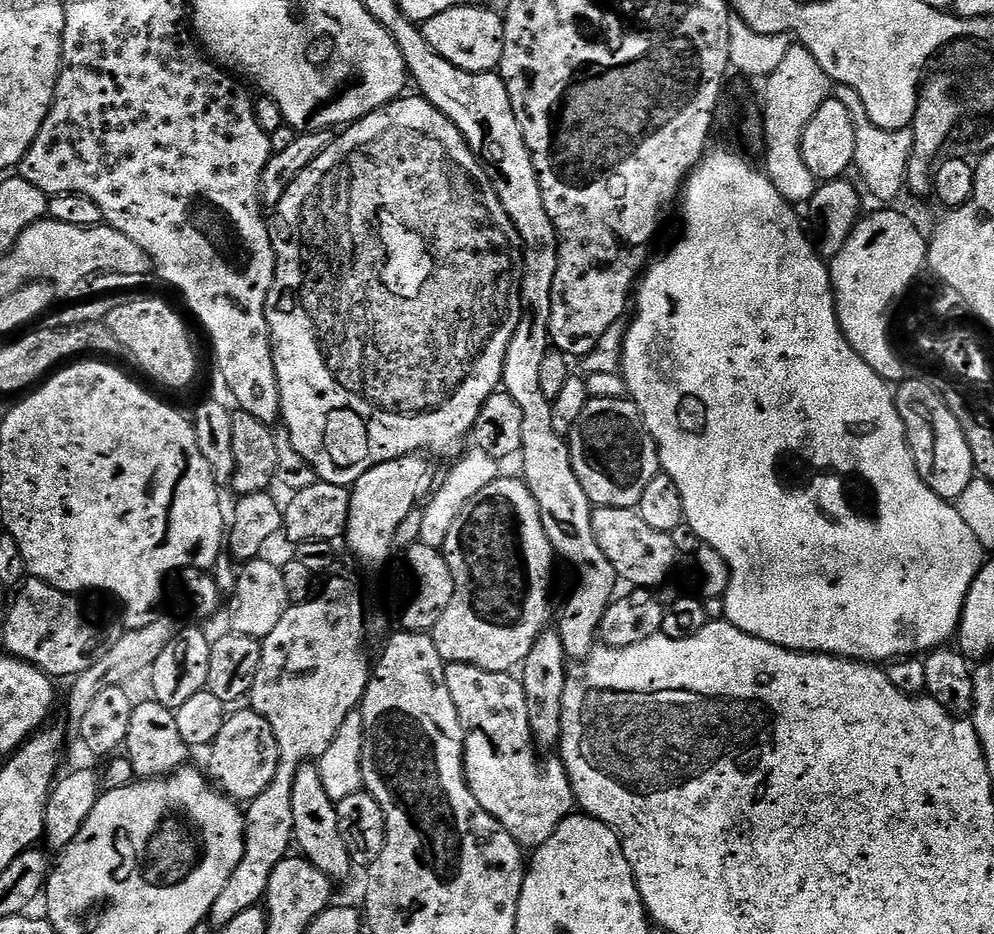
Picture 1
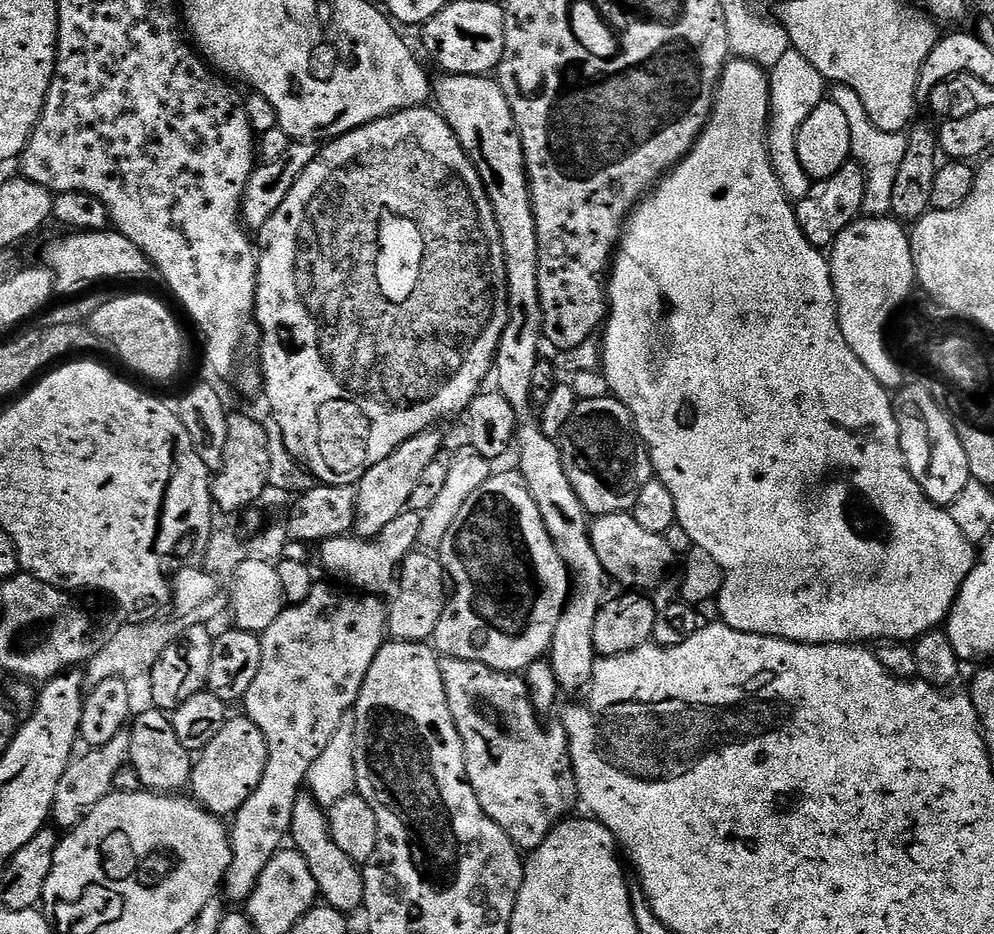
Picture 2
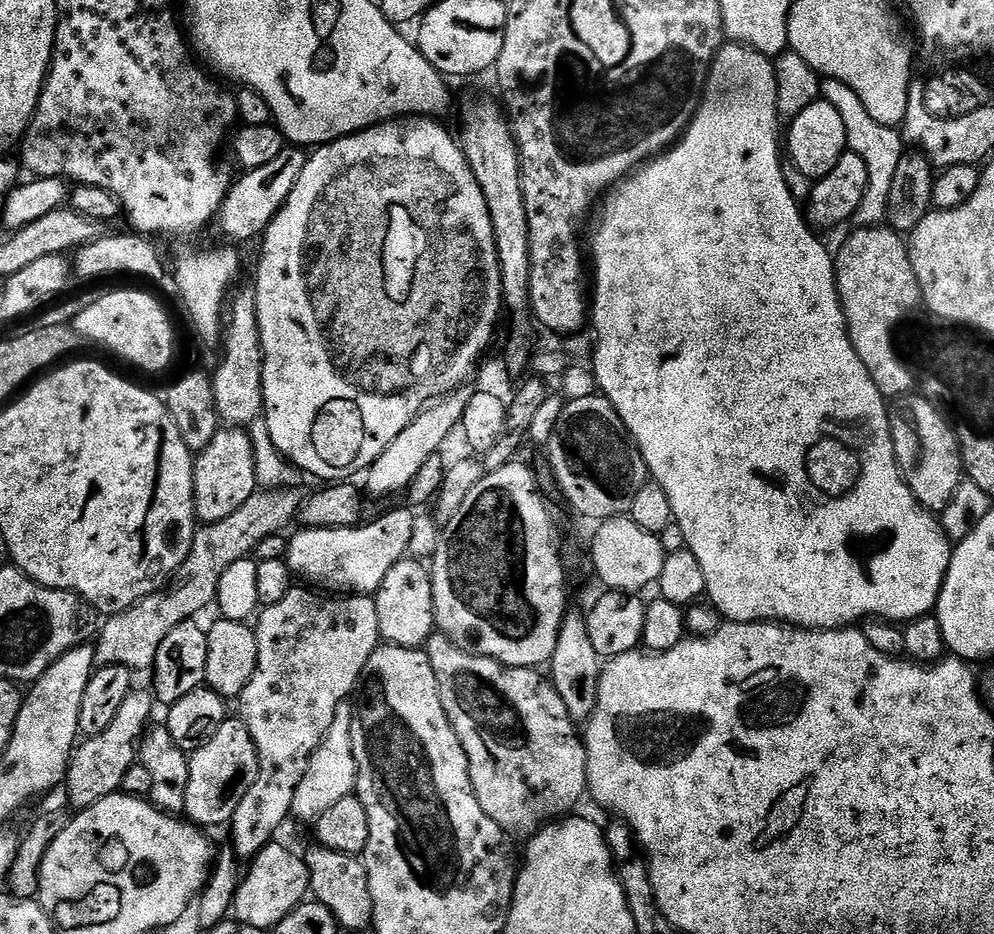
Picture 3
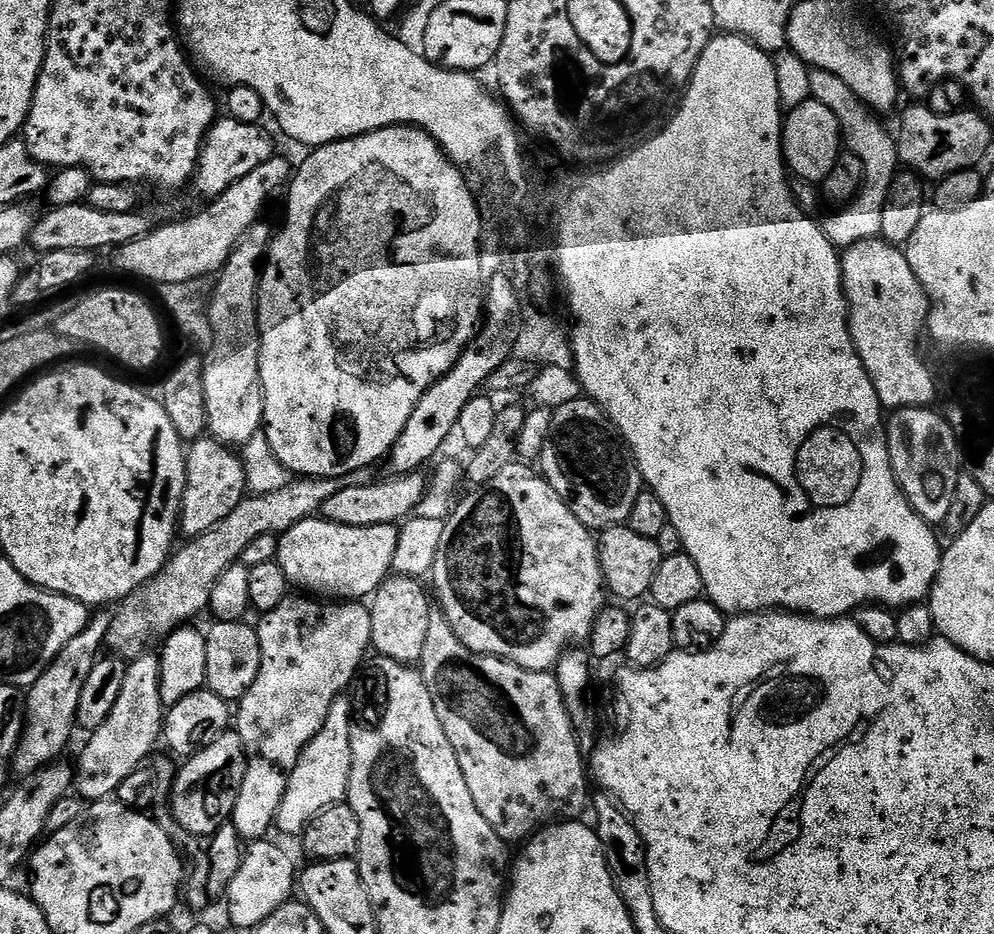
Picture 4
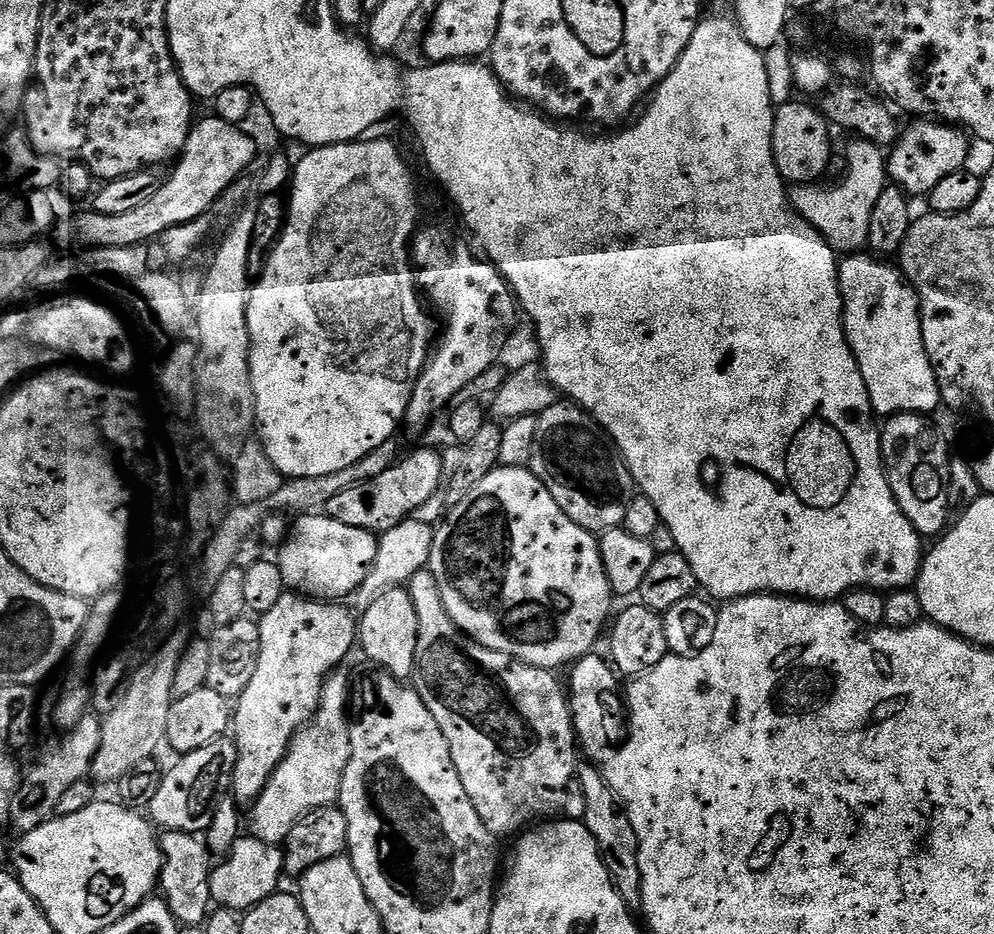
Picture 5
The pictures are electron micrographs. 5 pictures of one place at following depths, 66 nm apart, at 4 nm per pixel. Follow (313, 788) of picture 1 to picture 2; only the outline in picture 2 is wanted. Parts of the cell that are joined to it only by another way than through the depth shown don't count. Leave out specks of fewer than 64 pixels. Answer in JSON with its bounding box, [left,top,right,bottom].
[290,794,364,914]

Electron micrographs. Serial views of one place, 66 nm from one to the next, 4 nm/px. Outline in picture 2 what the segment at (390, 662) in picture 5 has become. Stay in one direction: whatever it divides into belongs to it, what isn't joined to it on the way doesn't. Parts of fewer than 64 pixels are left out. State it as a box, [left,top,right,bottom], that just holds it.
[386,550,446,642]

